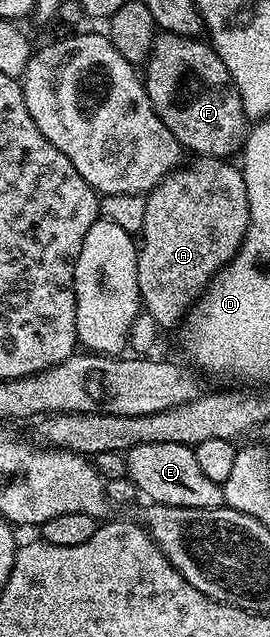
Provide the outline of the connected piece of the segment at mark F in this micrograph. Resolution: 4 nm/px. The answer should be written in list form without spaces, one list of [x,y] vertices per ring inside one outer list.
[[[158,31],[144,68],[147,98],[151,98],[155,114],[175,134],[182,149],[190,148],[197,156],[218,158],[233,158],[244,149],[247,117],[241,95],[212,44],[196,36]]]

